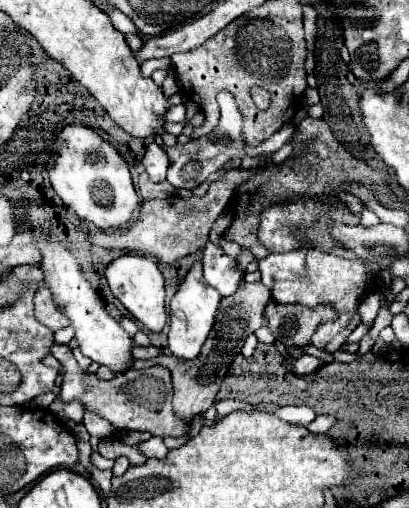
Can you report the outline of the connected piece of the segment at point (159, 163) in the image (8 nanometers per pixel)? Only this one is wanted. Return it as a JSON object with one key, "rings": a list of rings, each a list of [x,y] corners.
{"rings":[[[150,143],[144,157],[142,157],[142,165],[146,169],[146,173],[150,175],[150,179],[154,183],[160,183],[166,179],[166,169],[168,169],[168,155],[164,149],[160,149],[156,143]]]}

